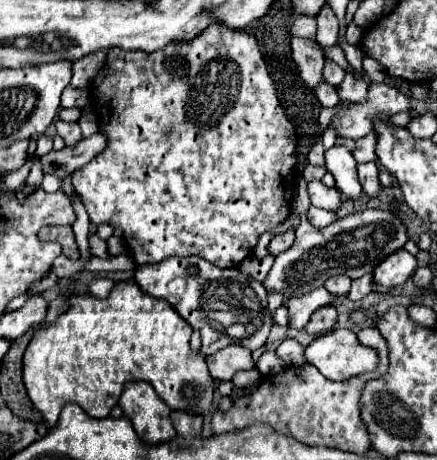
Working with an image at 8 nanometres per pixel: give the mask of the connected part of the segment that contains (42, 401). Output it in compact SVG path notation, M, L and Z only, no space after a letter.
M117 282L105 300L97 300L91 294L75 296L71 298L71 308L61 314L55 324L47 326L43 334L35 334L25 350L23 380L27 394L51 428L57 426L61 410L67 404L79 404L93 418L109 416L111 408L117 406L123 386L133 380L149 382L171 410L189 414L211 412L215 380L209 374L205 356L189 348L191 332L193 328L171 308L167 300L145 294L137 284L123 286L123 282Z

